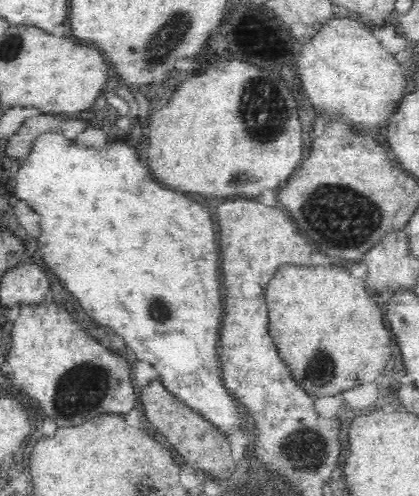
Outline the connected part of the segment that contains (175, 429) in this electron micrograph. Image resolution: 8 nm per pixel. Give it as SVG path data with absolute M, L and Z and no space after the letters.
M160 377L145 386L139 394L143 414L147 420L165 436L165 439L178 451L188 466L200 469L222 480L229 480L236 470L230 441L208 418L204 418L193 407L182 402L163 385Z

